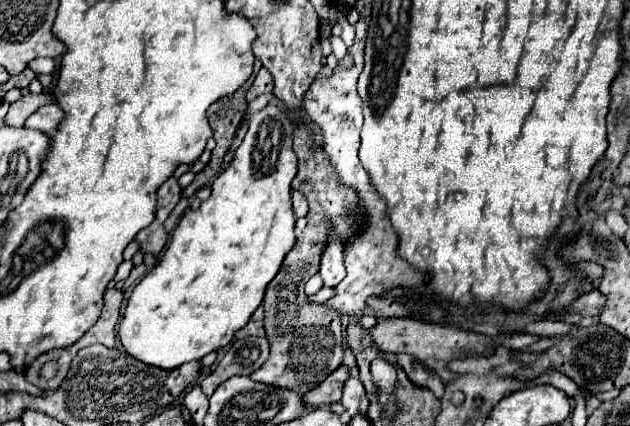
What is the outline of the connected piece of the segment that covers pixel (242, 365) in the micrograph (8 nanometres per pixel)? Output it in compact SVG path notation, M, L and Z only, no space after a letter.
M245 337L237 339L227 355L221 359L217 369L201 381L201 389L207 397L213 395L217 385L227 381L233 375L251 375L257 371L269 357L269 343L267 339L259 337Z

